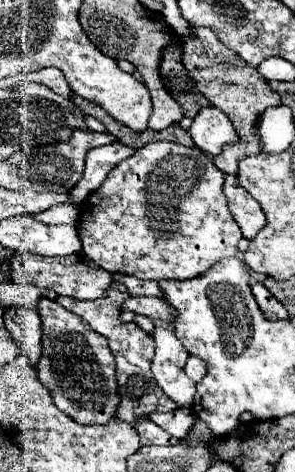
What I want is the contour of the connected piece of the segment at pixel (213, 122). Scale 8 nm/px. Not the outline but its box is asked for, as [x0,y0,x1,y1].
[190,107,238,157]

